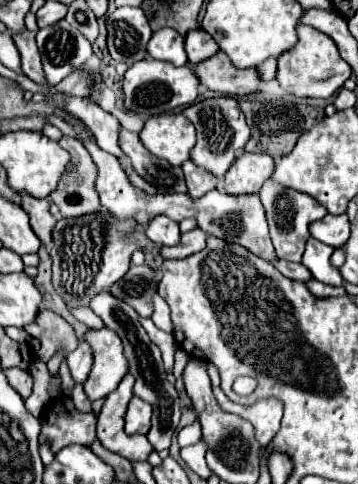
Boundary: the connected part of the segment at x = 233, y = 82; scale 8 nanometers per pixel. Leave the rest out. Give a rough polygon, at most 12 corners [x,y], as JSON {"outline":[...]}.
{"outline":[[226,53],[194,65],[202,85],[224,95],[258,93],[258,69],[238,69]]}

